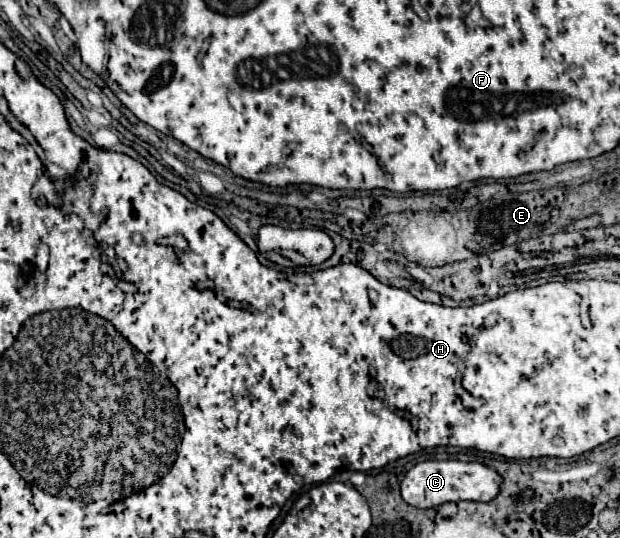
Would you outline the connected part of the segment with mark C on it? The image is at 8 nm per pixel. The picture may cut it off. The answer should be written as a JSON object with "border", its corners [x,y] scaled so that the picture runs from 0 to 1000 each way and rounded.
{"border":[[[681,857],[668,864],[648,894],[648,928],[668,942],[703,942],[723,931],[794,931],[806,916],[810,887],[781,861],[745,857]]]}

